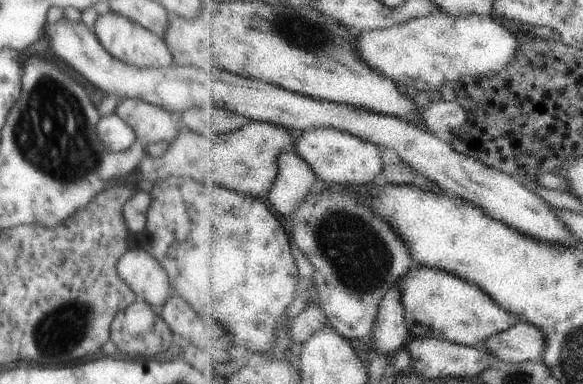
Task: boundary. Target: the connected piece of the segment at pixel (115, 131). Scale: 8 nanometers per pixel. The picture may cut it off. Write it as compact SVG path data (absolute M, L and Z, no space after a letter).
M114 113L99 118L95 125L95 132L96 137L100 138L100 143L112 153L126 151L134 142L138 141L134 129Z

